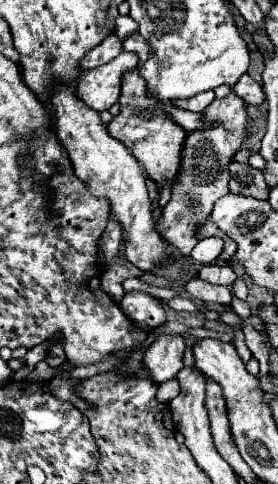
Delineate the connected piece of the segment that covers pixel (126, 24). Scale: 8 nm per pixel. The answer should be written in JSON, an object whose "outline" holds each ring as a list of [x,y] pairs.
{"outline":[[[120,16],[120,20],[116,22],[116,36],[120,38],[120,40],[124,40],[124,36],[130,36],[132,32],[136,32],[138,30],[138,24],[130,18],[130,16]]]}

